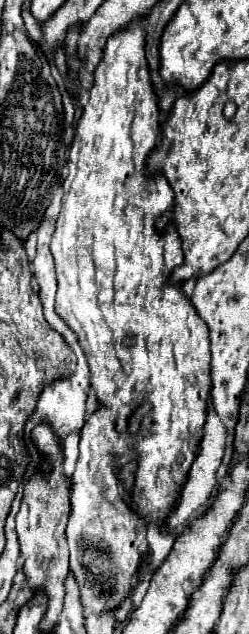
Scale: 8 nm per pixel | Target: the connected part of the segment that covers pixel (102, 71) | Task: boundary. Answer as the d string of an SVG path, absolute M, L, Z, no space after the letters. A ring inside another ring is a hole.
M135 20L133 24L129 24L129 28L121 28L119 32L115 32L109 38L109 42L105 44L105 50L103 50L103 58L101 58L101 62L99 62L93 76L95 76L95 80L93 80L95 84L91 88L91 98L89 98L89 104L83 108L83 116L79 118L73 146L69 150L69 158L67 158L69 176L63 182L63 208L61 208L61 214L59 214L57 224L55 224L55 234L51 238L51 252L55 256L57 280L59 280L57 312L71 326L71 330L75 330L75 334L79 336L79 342L81 342L81 346L87 354L89 368L91 368L91 388L93 388L93 392L99 400L97 401L97 409L87 418L85 426L80 431L79 460L77 460L77 468L73 472L71 516L69 516L69 524L67 524L67 544L69 544L69 550L71 550L71 572L75 574L75 578L81 586L81 602L85 604L87 612L117 608L121 604L121 600L129 594L131 578L133 578L133 574L139 566L139 560L141 560L143 552L147 550L145 526L149 522L157 522L157 524L163 522L163 518L173 510L173 504L175 504L175 500L177 500L177 496L179 496L179 492L181 492L181 488L187 480L189 468L195 460L195 450L197 450L197 446L203 438L203 424L205 424L205 416L207 416L207 394L211 390L209 330L205 328L205 324L201 324L201 316L197 316L197 312L193 312L193 304L189 304L189 296L185 296L183 286L181 284L171 284L173 268L183 264L181 238L179 238L173 222L169 222L163 230L157 230L157 226L155 226L157 218L161 218L163 214L173 210L173 190L171 190L169 182L165 180L165 176L161 176L161 172L147 176L149 154L157 148L157 142L159 142L159 106L157 106L157 98L155 98L155 92L153 92L153 86L151 86L147 60L145 60L145 20ZM143 402L149 402L153 406L153 410L143 416L141 430L135 436L129 436L127 420L133 414L133 410L137 406L141 406ZM129 460L137 460L139 464L137 464L137 472L135 472L133 498L131 498L131 501L125 502L121 497L120 490L118 490L117 470L121 470L121 464L127 464Z

